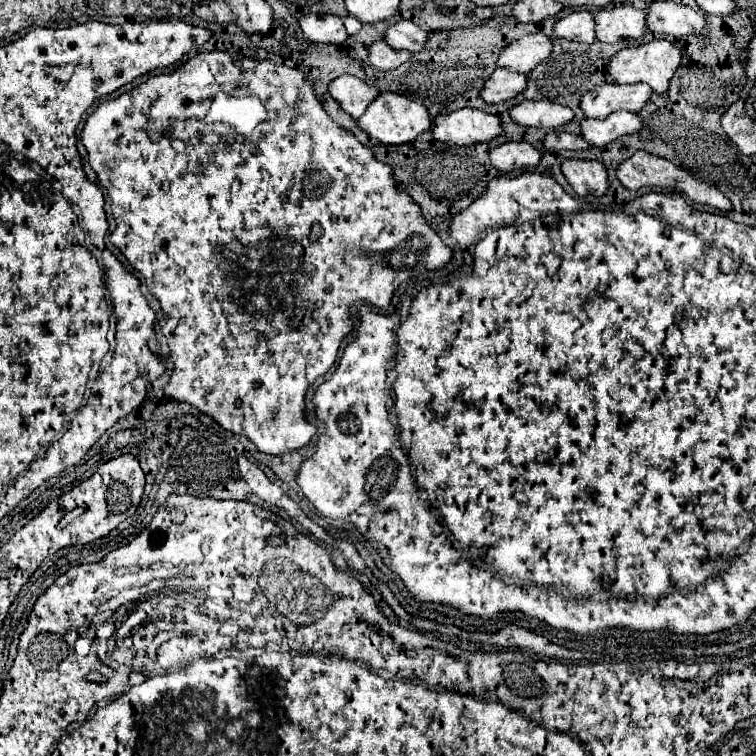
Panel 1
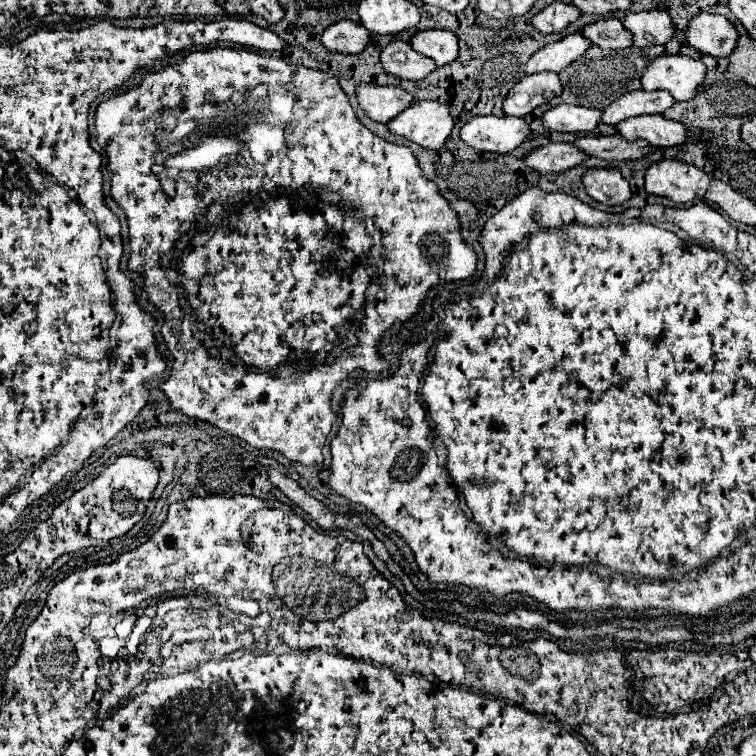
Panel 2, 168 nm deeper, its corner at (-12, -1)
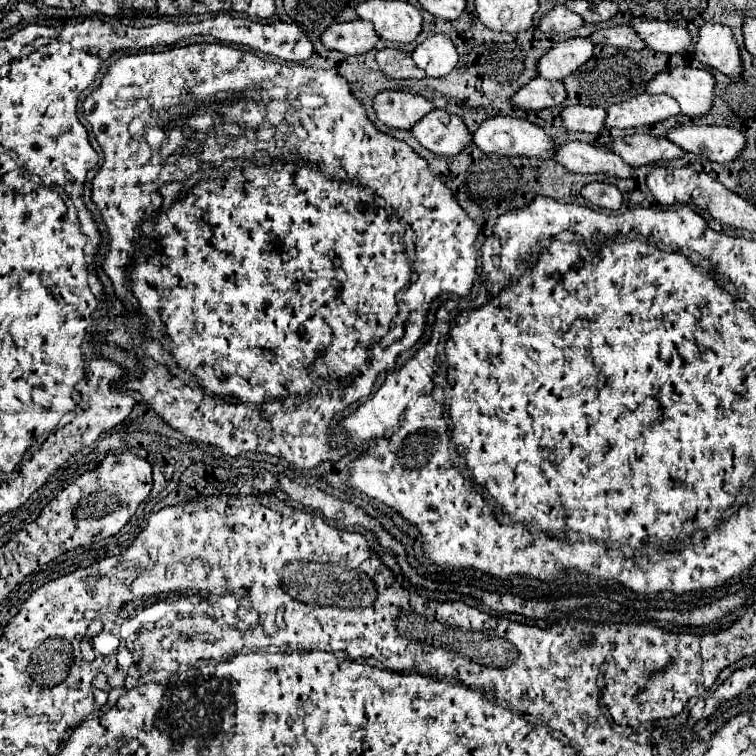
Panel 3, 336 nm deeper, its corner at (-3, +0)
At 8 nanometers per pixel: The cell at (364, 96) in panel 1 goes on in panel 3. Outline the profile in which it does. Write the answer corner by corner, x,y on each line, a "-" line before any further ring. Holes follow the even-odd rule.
383,91
375,97
377,117
387,127
413,129
415,121
431,113
431,109
435,109
435,105
427,97
411,95
405,91

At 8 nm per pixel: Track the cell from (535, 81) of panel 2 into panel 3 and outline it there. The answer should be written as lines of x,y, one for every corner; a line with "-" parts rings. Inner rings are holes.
541,77
531,79
523,89
515,93
511,99
519,109
545,109
545,107
559,107
565,101
565,87
561,81
545,81

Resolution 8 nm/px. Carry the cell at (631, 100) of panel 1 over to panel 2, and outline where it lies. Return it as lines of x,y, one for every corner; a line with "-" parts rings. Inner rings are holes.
634,90
618,100
614,100
608,108
602,112
602,122
616,126
618,122
630,118
630,116
640,116
640,114
662,114
666,108
674,104
674,98
664,92
664,90

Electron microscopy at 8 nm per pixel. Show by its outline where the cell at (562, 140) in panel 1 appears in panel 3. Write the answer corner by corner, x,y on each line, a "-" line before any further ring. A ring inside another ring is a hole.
635,133
625,139
615,139
609,145
611,151
615,151
619,157
623,157
625,163
641,167
641,165
653,165
657,161
667,159
679,159
685,157
685,149
675,145
673,141
665,137
651,137
645,133

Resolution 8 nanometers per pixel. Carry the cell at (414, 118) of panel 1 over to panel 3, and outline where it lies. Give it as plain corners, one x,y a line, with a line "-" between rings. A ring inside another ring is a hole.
435,109
425,115
411,131
421,141
421,145
435,155
453,157
473,145
473,133
465,121
459,115
447,113
443,109

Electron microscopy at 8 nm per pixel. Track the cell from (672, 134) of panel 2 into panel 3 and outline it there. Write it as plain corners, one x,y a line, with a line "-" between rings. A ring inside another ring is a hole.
715,125
675,127
667,133
667,139
683,147
685,151
703,155
719,165
731,165
747,145
743,131

